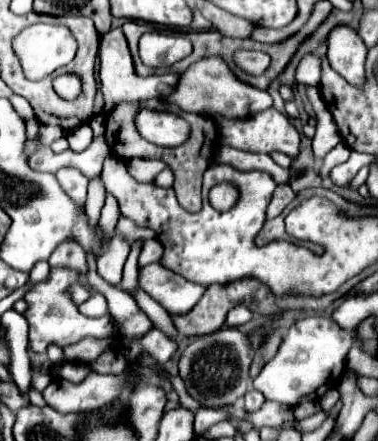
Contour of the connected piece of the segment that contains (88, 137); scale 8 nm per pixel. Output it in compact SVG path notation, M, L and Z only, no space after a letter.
M88 124L80 125L74 131L66 131L66 139L70 143L70 149L74 151L84 151L84 147L88 147L93 138L93 131Z

